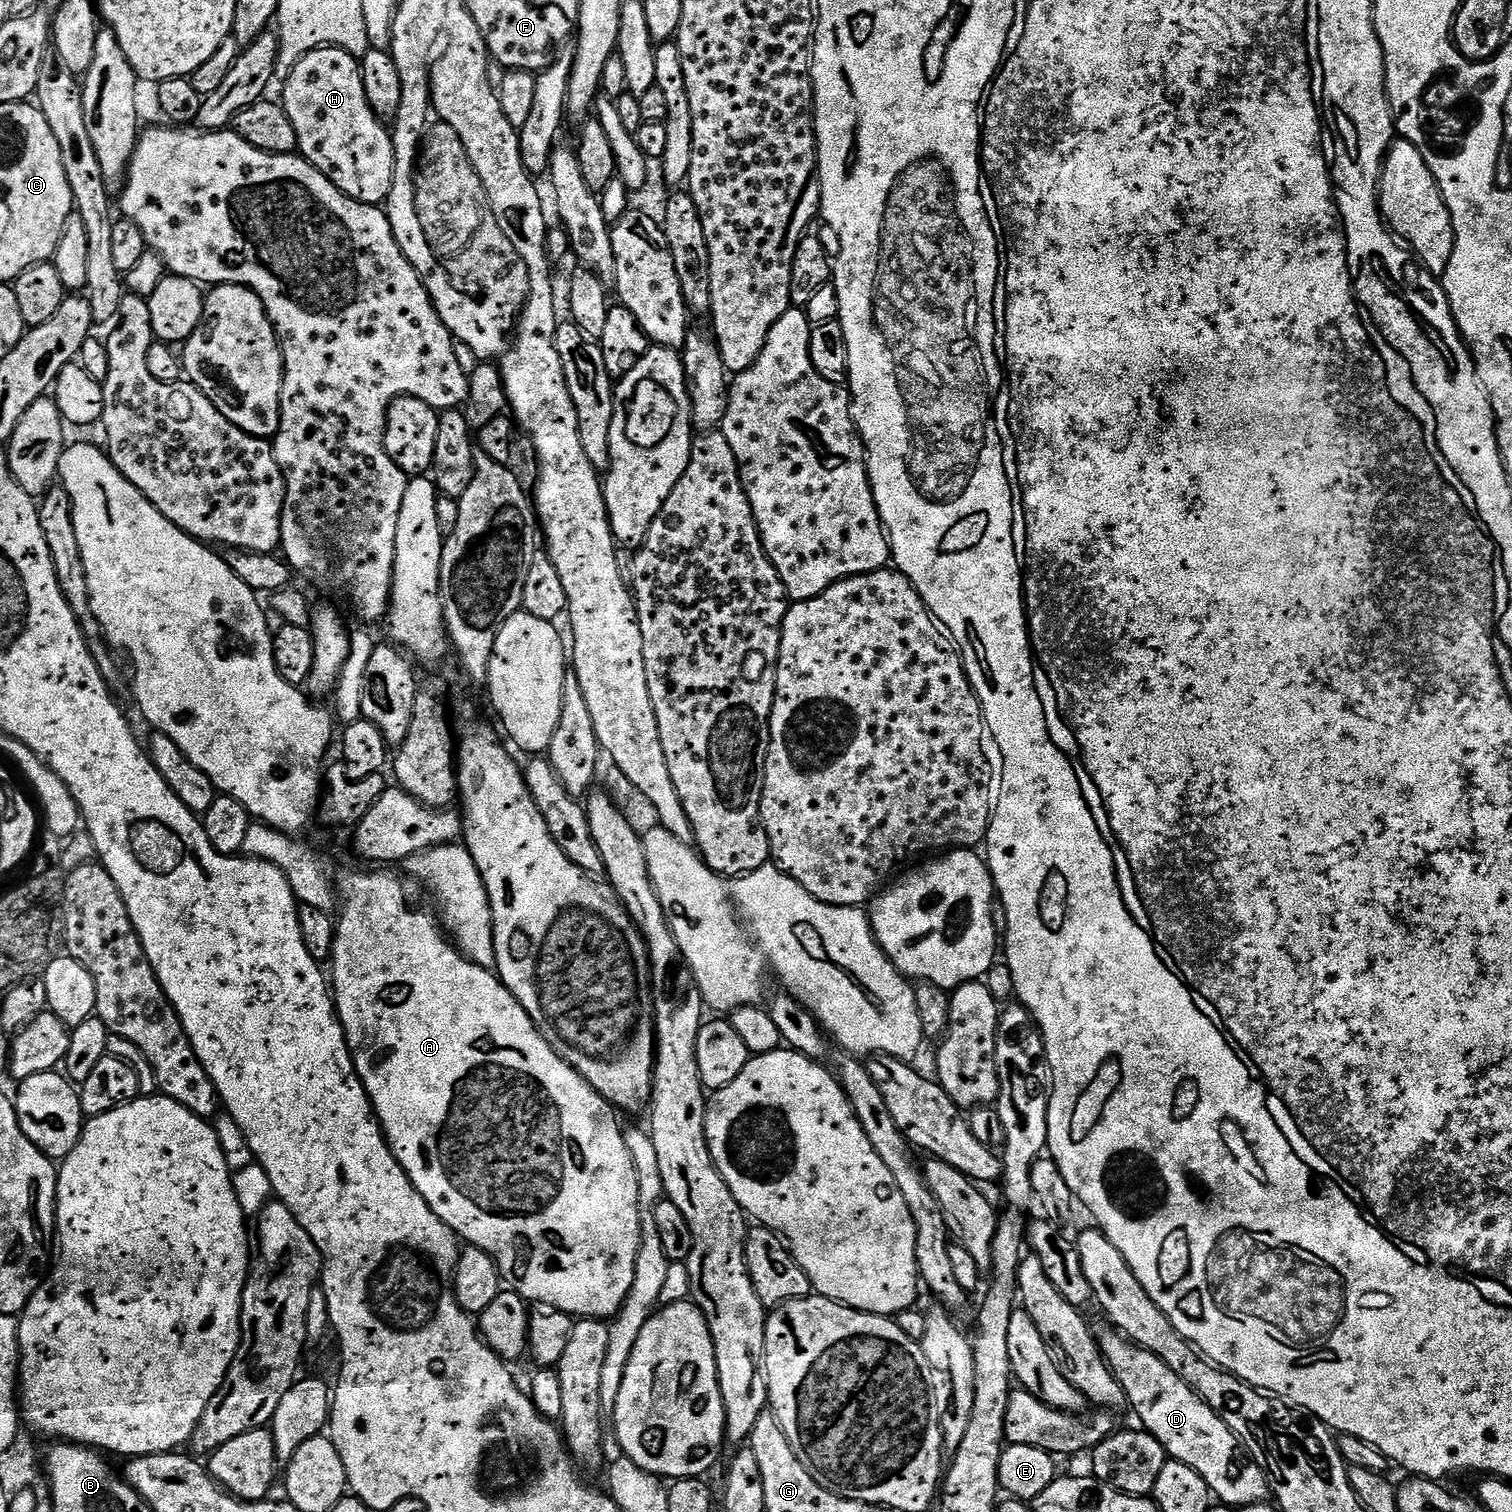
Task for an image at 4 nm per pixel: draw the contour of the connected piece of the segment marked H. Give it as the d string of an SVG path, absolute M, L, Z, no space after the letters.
M316 48L312 52L300 57L300 61L290 69L287 73L288 81L284 84L284 100L282 99L282 107L284 112L290 118L290 122L296 131L296 142L298 145L299 155L317 168L317 170L328 177L340 191L354 200L359 200L361 204L379 205L381 202L387 201L388 191L392 189L392 175L394 174L394 166L396 165L396 147L392 145L392 132L384 129L381 117L372 111L370 102L366 98L366 90L364 89L364 79L360 77L360 60L347 52L344 48Z

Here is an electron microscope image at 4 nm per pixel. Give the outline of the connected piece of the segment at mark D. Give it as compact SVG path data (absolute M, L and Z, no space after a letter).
M1108 1330L1105 1336L1101 1335L1098 1343L1122 1390L1126 1390L1128 1408L1136 1411L1137 1418L1144 1423L1141 1424L1143 1431L1158 1438L1171 1459L1190 1466L1190 1470L1198 1470L1198 1474L1202 1474L1202 1482L1206 1482L1219 1503L1221 1500L1236 1510L1242 1510L1269 1499L1268 1482L1260 1469L1255 1466L1244 1468L1240 1461L1238 1441L1230 1426L1226 1426L1226 1422L1222 1422L1222 1418L1210 1410L1208 1403L1193 1388L1186 1386L1170 1366L1166 1366L1166 1362L1112 1330Z

